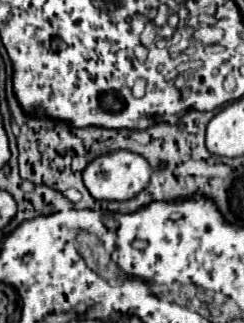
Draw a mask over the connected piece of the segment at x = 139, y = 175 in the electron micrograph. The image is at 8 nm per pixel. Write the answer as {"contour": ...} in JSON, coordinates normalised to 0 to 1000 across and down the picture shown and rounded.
{"contour":[[[520,467],[406,486],[373,511],[357,511],[357,523],[340,529],[348,579],[406,622],[529,622],[553,604],[570,604],[586,585],[602,585],[611,548],[619,548],[611,505],[586,486],[570,486],[553,474],[520,474]]]}

